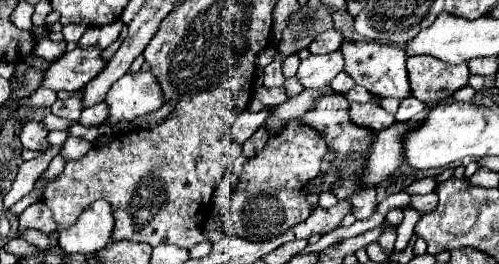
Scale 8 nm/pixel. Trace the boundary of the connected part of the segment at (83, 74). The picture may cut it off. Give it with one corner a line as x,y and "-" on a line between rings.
73,49
51,63
43,75
41,87
53,91
77,91
83,89
103,67
105,61
101,59
101,49

